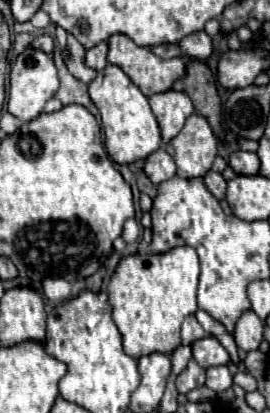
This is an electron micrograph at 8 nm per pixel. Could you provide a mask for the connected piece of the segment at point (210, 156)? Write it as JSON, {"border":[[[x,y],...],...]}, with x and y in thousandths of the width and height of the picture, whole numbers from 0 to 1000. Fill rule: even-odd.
{"border":[[[707,276],[685,310],[619,349],[611,363],[656,397],[656,426],[752,431],[804,378],[804,339],[767,291],[737,276]]]}

